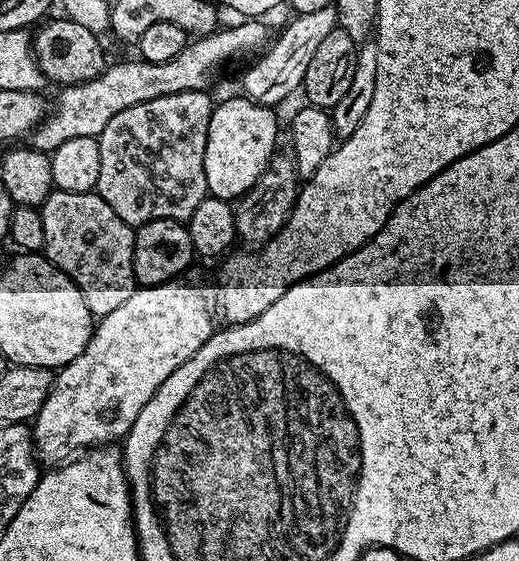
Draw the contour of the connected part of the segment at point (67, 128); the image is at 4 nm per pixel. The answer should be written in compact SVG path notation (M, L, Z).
M239 20L236 26L224 25L204 38L192 37L187 46L181 48L179 55L173 56L173 60L165 60L165 64L142 60L119 62L116 66L108 65L103 73L93 80L82 82L80 86L62 87L58 91L55 111L52 114L50 111L35 127L29 138L30 145L36 150L50 152L65 144L65 140L77 140L77 136L98 138L105 124L109 124L117 112L125 112L125 108L133 108L133 104L145 104L145 100L157 100L157 96L173 96L186 90L207 90L215 78L215 69L222 62L246 50L258 51L268 41L267 30L259 22L262 21Z

